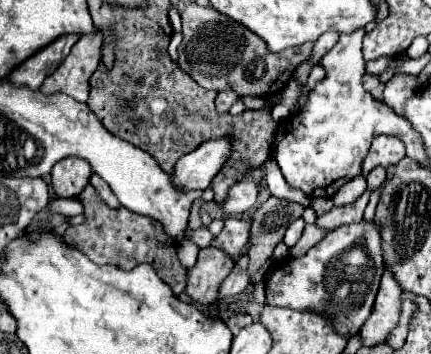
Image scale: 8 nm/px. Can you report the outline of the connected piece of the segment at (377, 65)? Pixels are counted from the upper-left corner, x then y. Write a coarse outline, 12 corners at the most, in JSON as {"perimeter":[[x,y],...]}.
{"perimeter":[[377,58],[367,62],[369,74],[381,74],[393,58]]}

